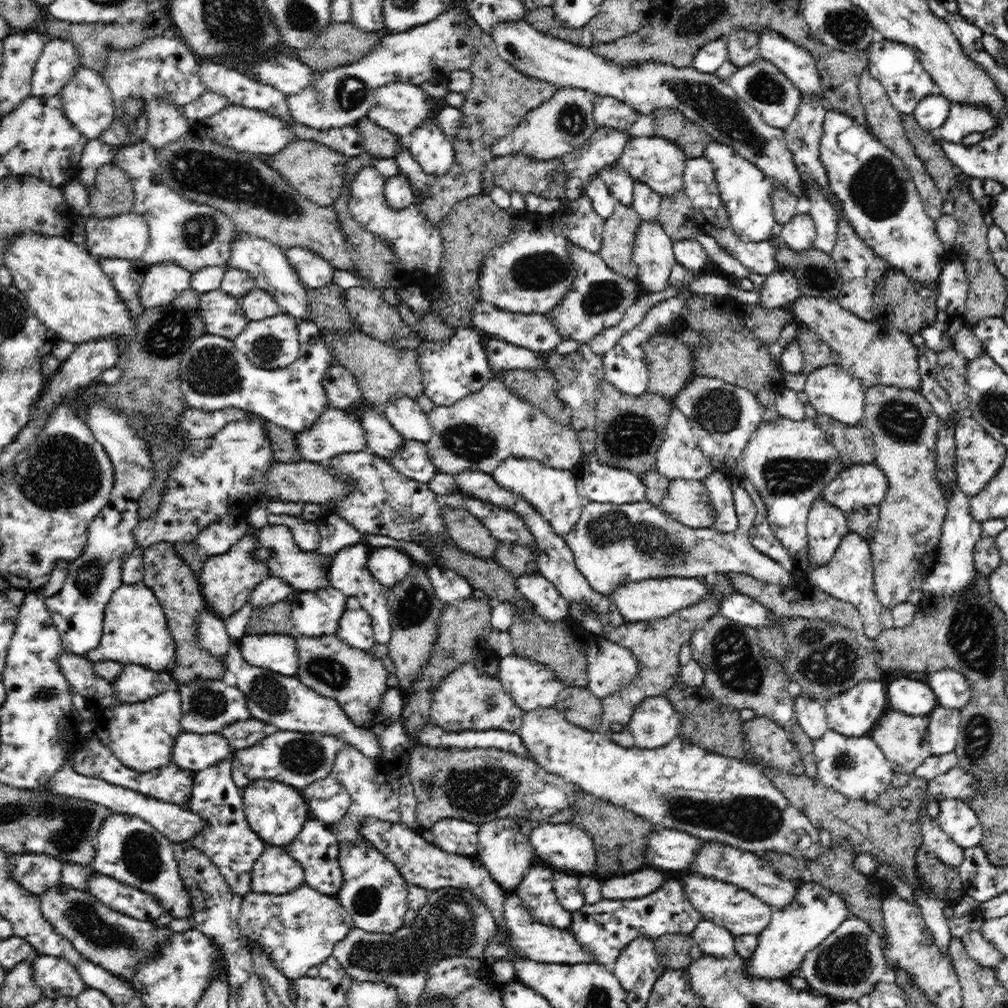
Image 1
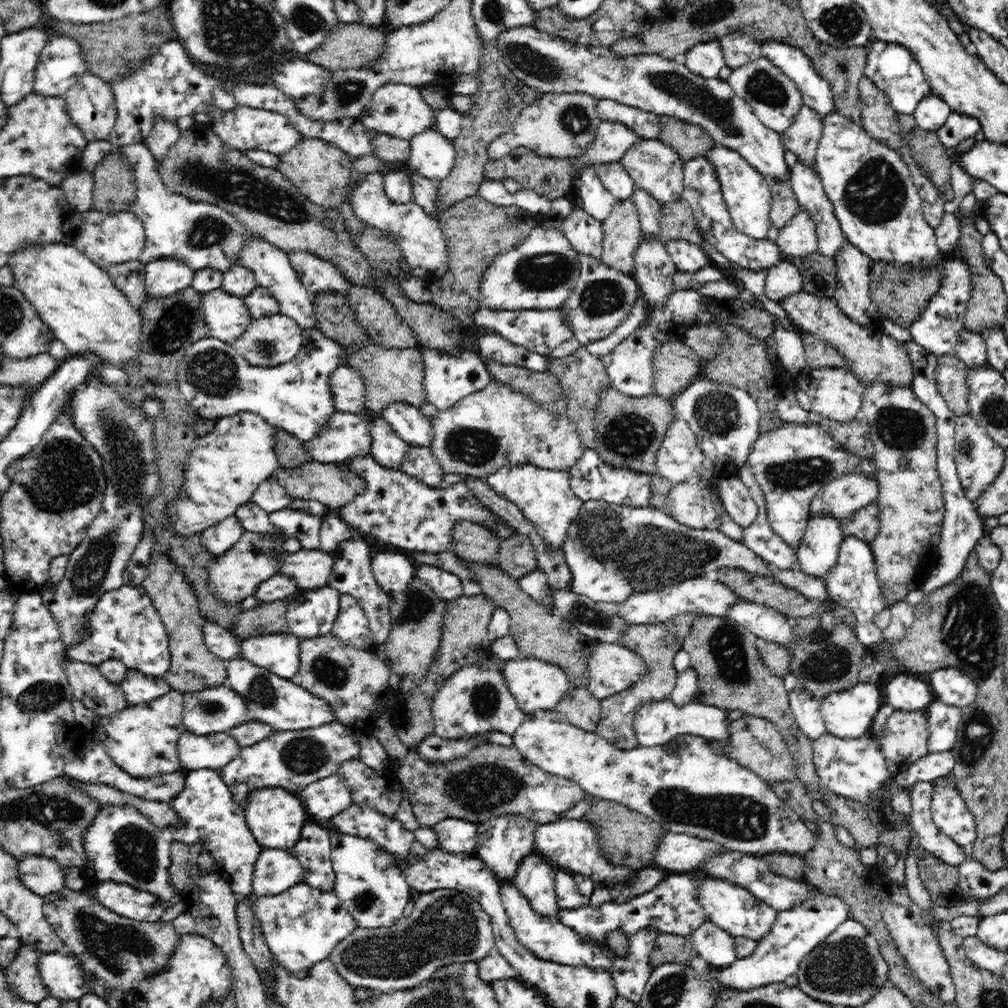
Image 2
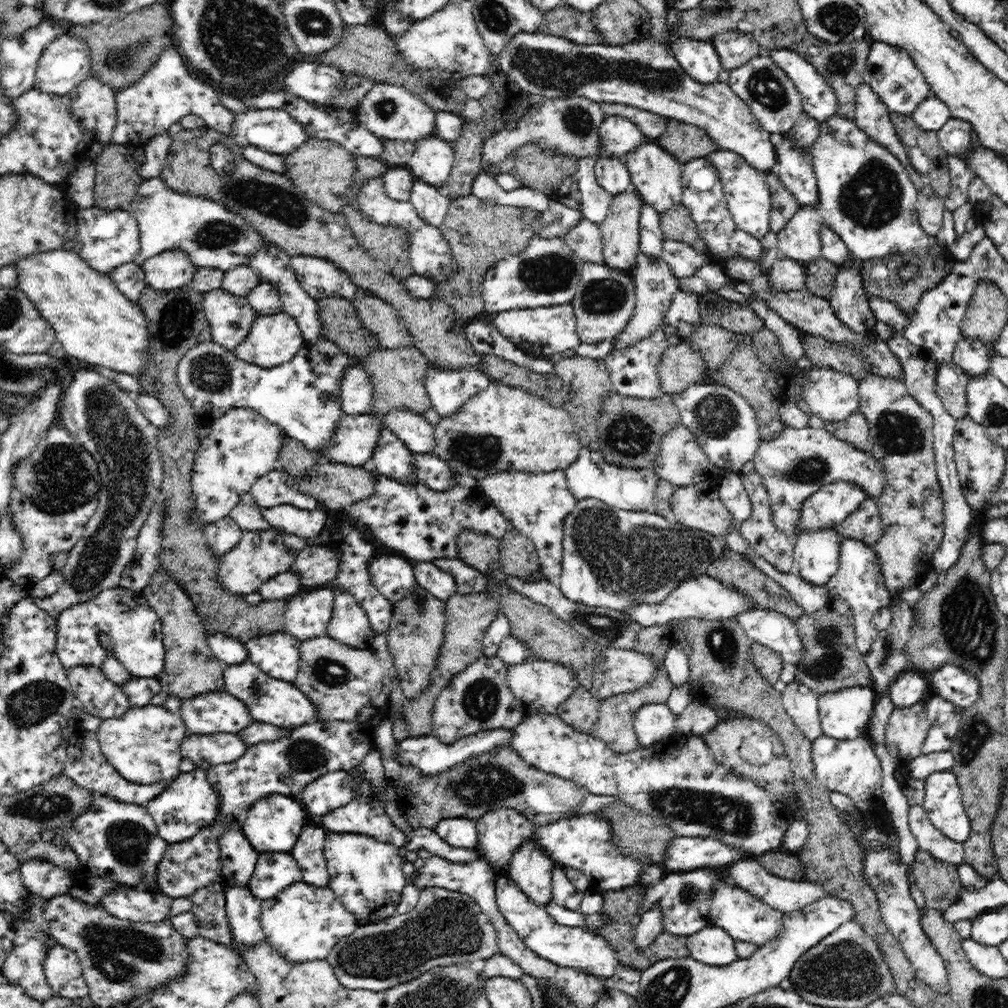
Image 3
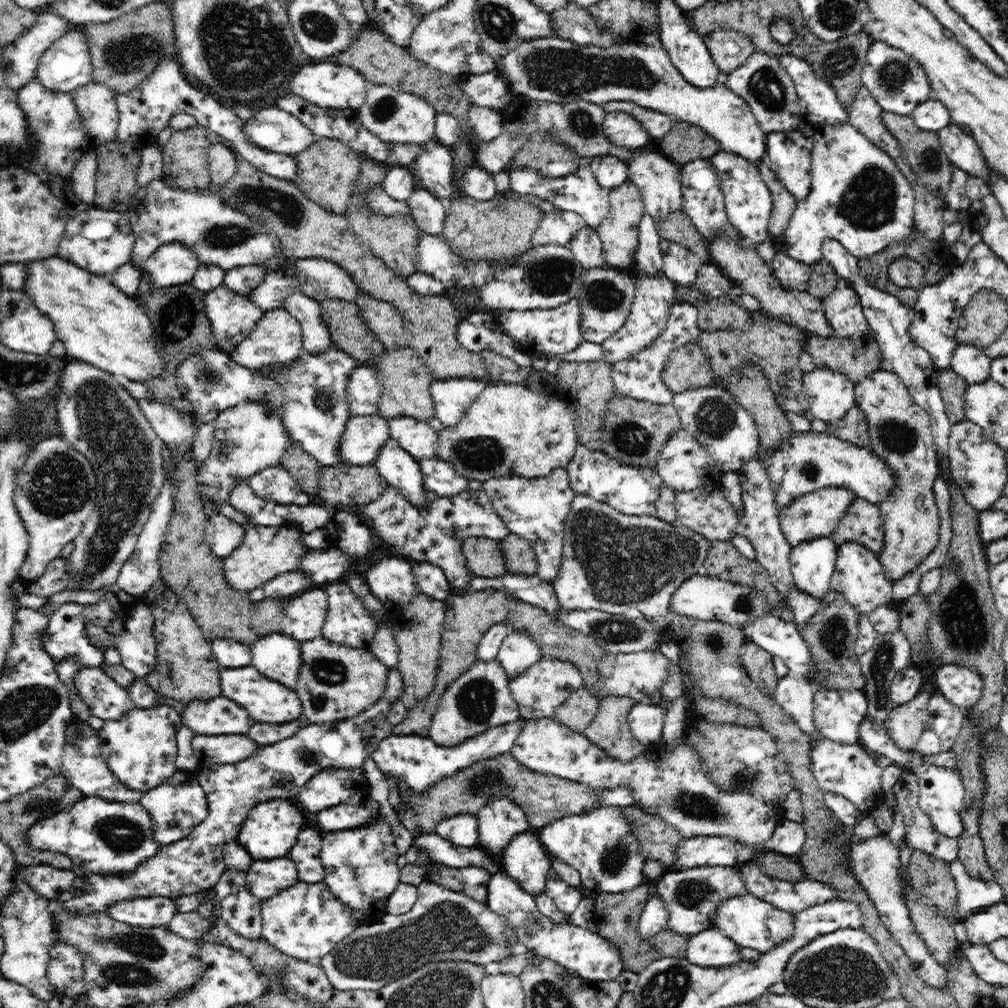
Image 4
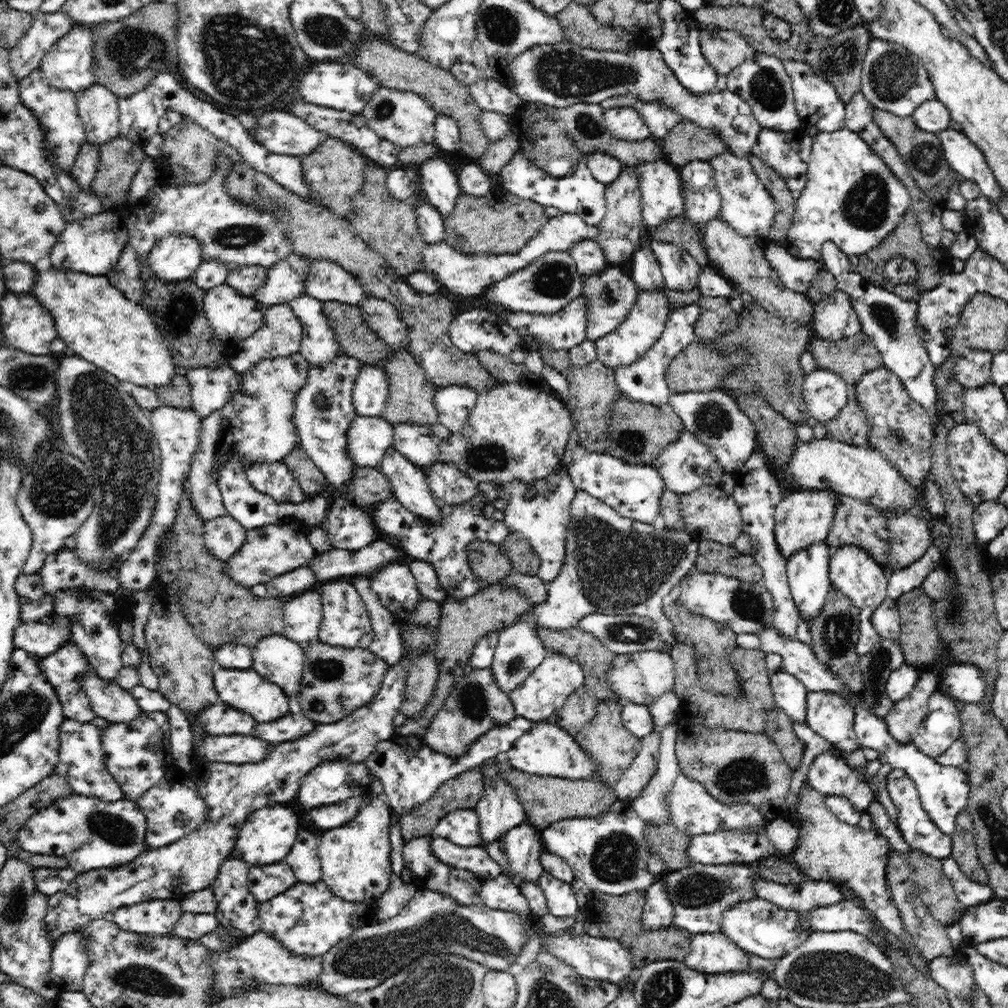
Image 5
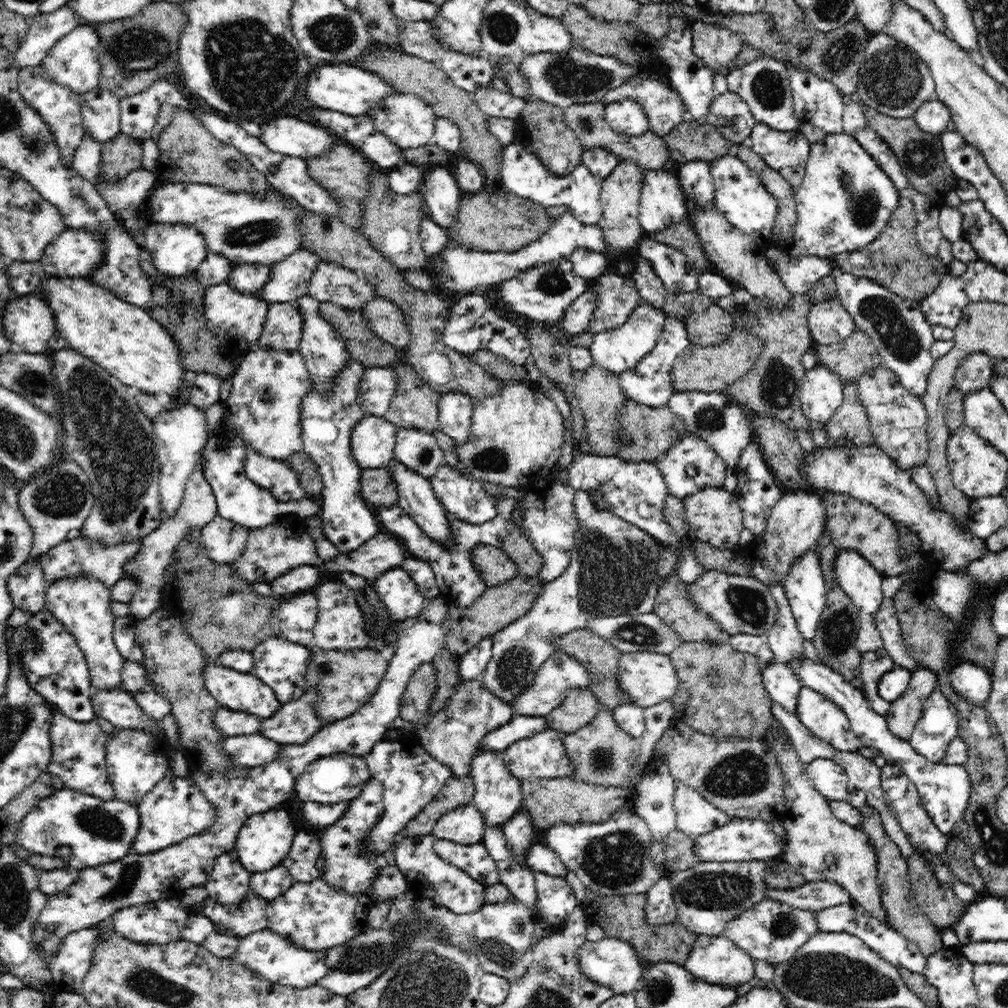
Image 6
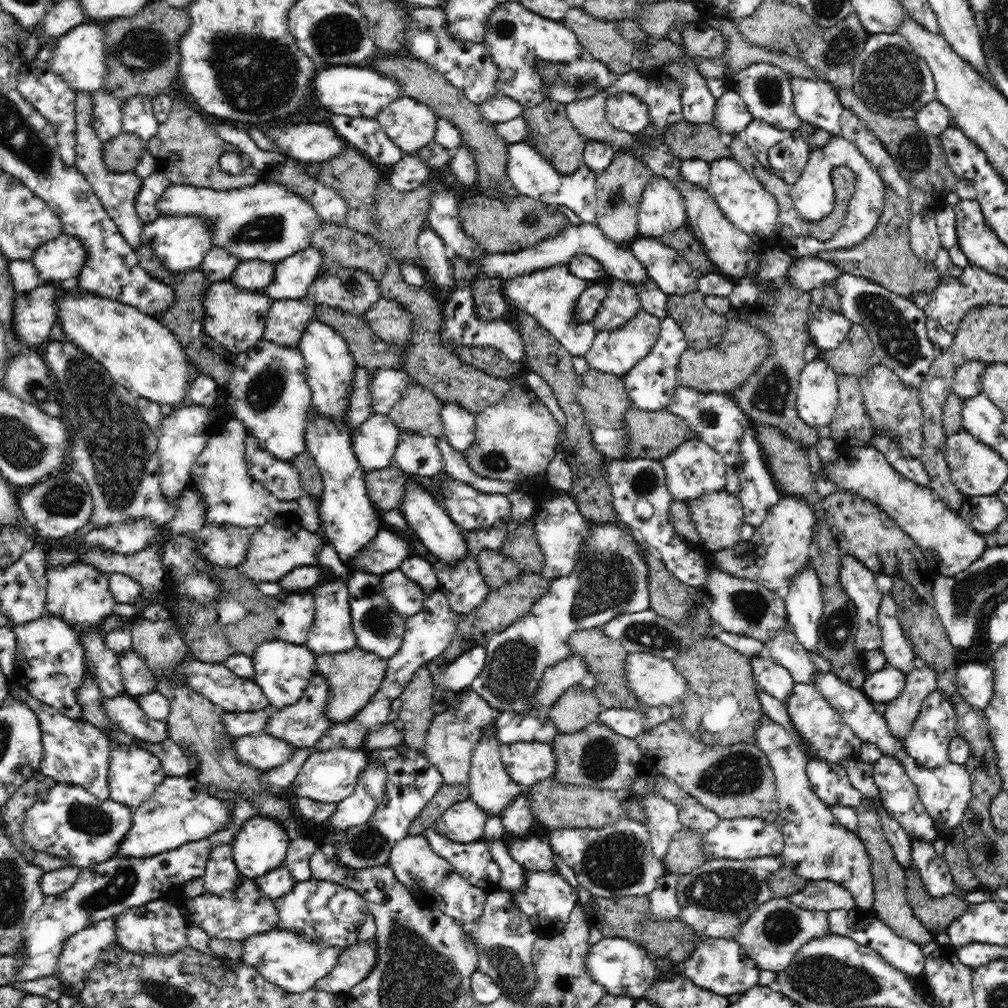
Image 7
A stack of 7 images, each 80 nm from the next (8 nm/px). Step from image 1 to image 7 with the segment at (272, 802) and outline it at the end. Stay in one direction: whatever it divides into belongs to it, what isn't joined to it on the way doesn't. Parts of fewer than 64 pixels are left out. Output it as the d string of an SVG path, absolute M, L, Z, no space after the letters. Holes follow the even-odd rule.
M254 816L248 819L232 841L234 863L242 876L248 879L256 879L283 865L290 845L285 828L275 819L269 816Z

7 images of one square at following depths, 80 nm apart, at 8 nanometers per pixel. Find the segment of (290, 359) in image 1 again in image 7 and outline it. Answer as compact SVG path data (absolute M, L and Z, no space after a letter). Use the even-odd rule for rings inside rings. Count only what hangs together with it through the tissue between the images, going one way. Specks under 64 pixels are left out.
M306 298L273 300L266 318L264 339L283 347L298 347L310 320L317 319L315 306Z

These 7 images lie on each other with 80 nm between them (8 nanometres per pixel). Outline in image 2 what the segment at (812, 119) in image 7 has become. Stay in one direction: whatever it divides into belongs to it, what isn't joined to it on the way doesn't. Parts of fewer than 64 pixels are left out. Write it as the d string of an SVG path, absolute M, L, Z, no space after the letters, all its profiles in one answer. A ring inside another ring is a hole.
M768 40L762 42L761 53L762 57L771 60L796 83L805 106L815 110L822 117L835 112L832 89L828 81L818 74L802 50L789 44Z

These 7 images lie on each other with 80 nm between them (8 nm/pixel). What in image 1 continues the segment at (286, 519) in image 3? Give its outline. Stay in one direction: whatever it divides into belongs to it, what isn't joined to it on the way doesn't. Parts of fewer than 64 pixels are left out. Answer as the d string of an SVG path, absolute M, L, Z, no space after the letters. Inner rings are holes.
M271 515L268 524L287 526L293 534L296 544L305 551L316 551L320 544L320 535L317 522L306 521L303 517L290 515Z

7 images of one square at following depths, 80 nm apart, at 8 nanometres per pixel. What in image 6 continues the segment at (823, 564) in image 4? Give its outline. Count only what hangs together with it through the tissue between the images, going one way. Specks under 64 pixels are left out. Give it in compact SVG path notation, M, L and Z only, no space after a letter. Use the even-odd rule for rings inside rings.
M816 548L810 550L792 562L788 574L784 578L784 591L800 635L804 641L814 641L818 624L826 606L826 582L822 576L821 561L818 560Z

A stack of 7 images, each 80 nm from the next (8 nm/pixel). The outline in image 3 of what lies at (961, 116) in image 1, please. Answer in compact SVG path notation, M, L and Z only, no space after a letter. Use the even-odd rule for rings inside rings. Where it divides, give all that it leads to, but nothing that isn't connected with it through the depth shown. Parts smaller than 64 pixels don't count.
M948 118L948 122L937 130L937 139L949 156L954 155L966 161L968 154L976 145L970 138L972 131L973 128L969 122Z

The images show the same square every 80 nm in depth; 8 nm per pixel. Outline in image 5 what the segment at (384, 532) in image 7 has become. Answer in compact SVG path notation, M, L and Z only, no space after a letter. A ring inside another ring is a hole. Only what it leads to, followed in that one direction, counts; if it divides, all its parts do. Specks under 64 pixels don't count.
M380 536L357 551L332 549L324 554L317 553L310 560L310 571L323 582L337 580L339 576L368 577L390 562L402 559L402 552L393 547L393 542Z

